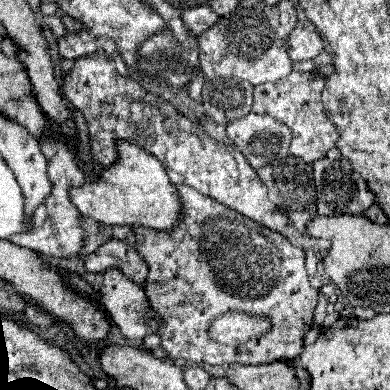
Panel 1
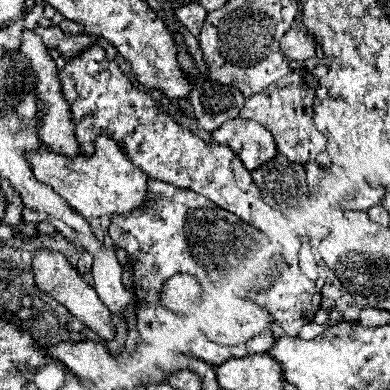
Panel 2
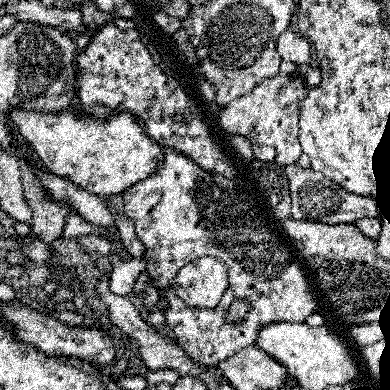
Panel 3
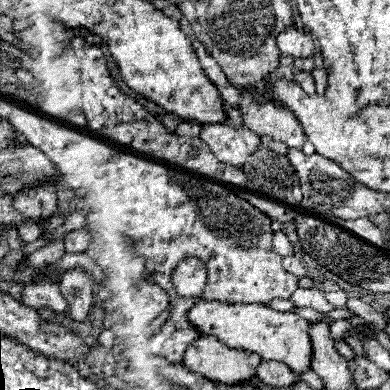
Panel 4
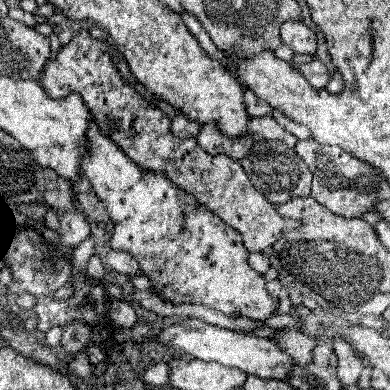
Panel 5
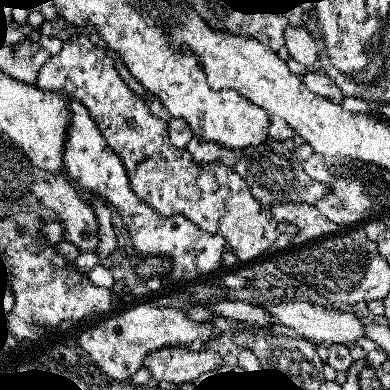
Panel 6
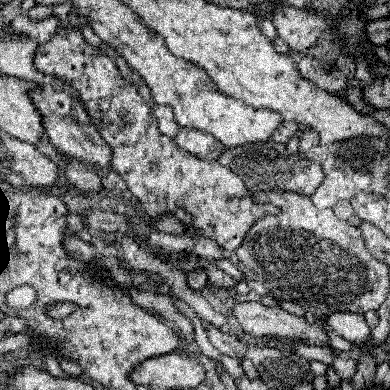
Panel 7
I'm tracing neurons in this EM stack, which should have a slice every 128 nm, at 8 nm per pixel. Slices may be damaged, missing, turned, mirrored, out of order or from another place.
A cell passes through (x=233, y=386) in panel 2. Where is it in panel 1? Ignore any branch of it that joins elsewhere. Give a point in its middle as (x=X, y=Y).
(x=275, y=383)

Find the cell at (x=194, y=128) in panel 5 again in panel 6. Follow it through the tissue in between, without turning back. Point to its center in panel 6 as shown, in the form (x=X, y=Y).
(x=180, y=133)

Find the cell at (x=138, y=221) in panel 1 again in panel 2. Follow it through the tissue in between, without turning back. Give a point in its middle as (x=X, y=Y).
(x=108, y=184)

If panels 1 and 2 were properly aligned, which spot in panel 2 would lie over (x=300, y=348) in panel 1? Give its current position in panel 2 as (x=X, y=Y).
(x=305, y=345)

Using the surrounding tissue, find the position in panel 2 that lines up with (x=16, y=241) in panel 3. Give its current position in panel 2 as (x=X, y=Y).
(x=1, y=250)

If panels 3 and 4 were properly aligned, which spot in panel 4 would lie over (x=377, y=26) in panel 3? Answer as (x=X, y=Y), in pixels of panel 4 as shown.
(x=380, y=20)

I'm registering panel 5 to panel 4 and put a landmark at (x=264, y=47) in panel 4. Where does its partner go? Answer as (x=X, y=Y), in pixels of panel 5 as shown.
(x=271, y=43)

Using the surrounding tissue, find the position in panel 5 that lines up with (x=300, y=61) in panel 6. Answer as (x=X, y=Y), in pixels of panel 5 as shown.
(x=294, y=48)

